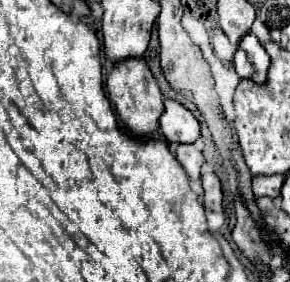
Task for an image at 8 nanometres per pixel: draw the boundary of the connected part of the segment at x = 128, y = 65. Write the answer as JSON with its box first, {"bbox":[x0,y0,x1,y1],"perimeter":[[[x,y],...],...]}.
{"bbox":[107,59,163,137],"perimeter":[[[145,59],[119,61],[107,75],[107,93],[109,101],[115,105],[119,119],[135,137],[149,137],[159,129],[159,117],[163,113],[163,95]]]}

